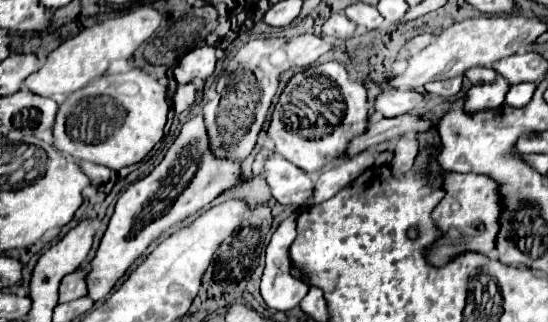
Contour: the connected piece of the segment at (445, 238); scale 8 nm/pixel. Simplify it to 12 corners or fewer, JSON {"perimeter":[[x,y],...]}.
{"perimeter":[[442,170],[432,210],[442,236],[426,248],[442,266],[494,250],[496,182]]}

